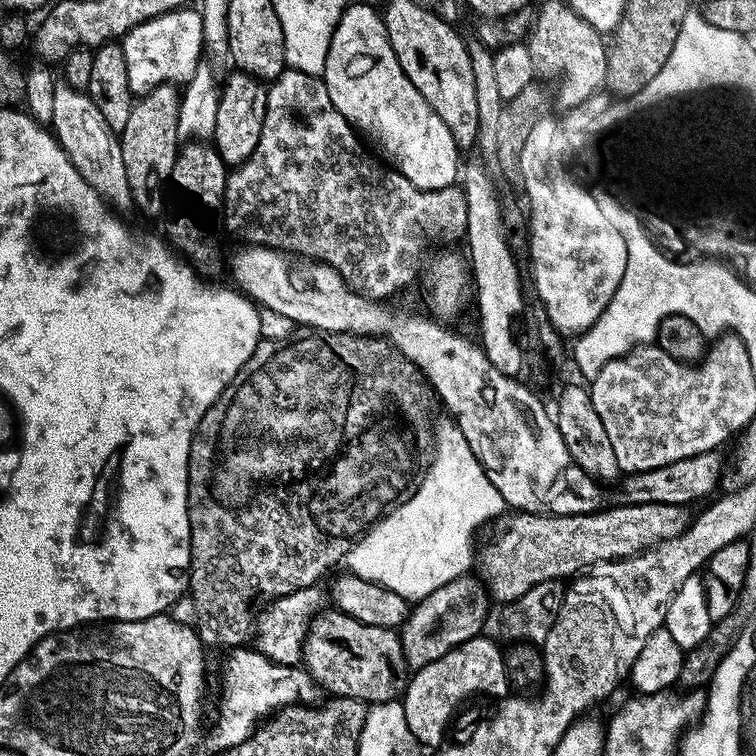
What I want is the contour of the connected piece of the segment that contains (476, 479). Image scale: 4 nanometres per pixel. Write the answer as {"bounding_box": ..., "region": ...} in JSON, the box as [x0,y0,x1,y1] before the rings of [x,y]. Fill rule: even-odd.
{"bounding_box":[346,418,506,602],"region":[[[444,418],[437,423],[434,434],[439,438],[439,459],[436,460],[435,471],[428,476],[427,483],[420,489],[420,494],[410,498],[404,505],[398,506],[393,512],[376,524],[357,541],[346,557],[351,575],[361,576],[363,580],[372,580],[376,584],[394,590],[394,594],[402,594],[409,602],[415,602],[434,594],[438,586],[446,586],[446,582],[463,576],[474,564],[474,548],[472,552],[472,535],[487,520],[499,517],[506,505],[502,494],[486,478],[478,458],[474,458],[474,450],[470,450],[470,442],[462,438],[462,430],[455,420]]]}

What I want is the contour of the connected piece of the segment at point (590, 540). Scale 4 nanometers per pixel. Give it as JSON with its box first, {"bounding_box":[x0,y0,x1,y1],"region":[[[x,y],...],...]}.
{"bounding_box":[478,502,690,602],"region":[[[623,502],[617,503],[617,508],[605,507],[603,510],[595,512],[587,512],[586,514],[574,514],[573,516],[542,516],[539,512],[522,512],[519,510],[513,511],[512,516],[505,515],[504,529],[496,536],[496,544],[488,544],[484,549],[479,549],[478,552],[478,568],[480,564],[480,572],[478,571],[479,579],[483,580],[484,587],[487,588],[489,597],[493,601],[504,600],[503,602],[511,602],[518,598],[522,598],[524,594],[532,586],[537,586],[540,582],[547,580],[563,581],[564,576],[567,578],[575,577],[577,574],[583,573],[585,570],[592,567],[593,564],[602,564],[606,560],[625,560],[627,556],[637,556],[640,552],[645,552],[648,548],[654,548],[657,544],[662,544],[667,541],[678,538],[683,532],[687,532],[690,527],[689,509],[682,504],[626,504]]]}

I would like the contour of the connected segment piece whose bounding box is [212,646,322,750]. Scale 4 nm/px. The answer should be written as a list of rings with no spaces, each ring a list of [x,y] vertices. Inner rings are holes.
[[[244,646],[235,649],[224,664],[224,713],[212,732],[212,744],[221,750],[246,742],[257,725],[273,714],[289,706],[315,705],[322,696],[320,685],[303,667],[276,664],[261,652],[248,650]]]

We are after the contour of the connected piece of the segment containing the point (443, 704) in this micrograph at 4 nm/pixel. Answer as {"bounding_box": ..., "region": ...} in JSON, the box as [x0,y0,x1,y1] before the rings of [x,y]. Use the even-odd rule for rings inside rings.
{"bounding_box":[402,634,510,750],"region":[[[481,634],[470,638],[470,642],[462,642],[462,646],[450,650],[450,654],[442,654],[438,662],[430,662],[411,673],[402,697],[406,726],[410,726],[410,734],[414,734],[421,746],[436,750],[445,743],[444,731],[447,730],[456,707],[463,700],[468,700],[471,696],[504,698],[509,692],[510,683],[502,648],[488,634]]]}

